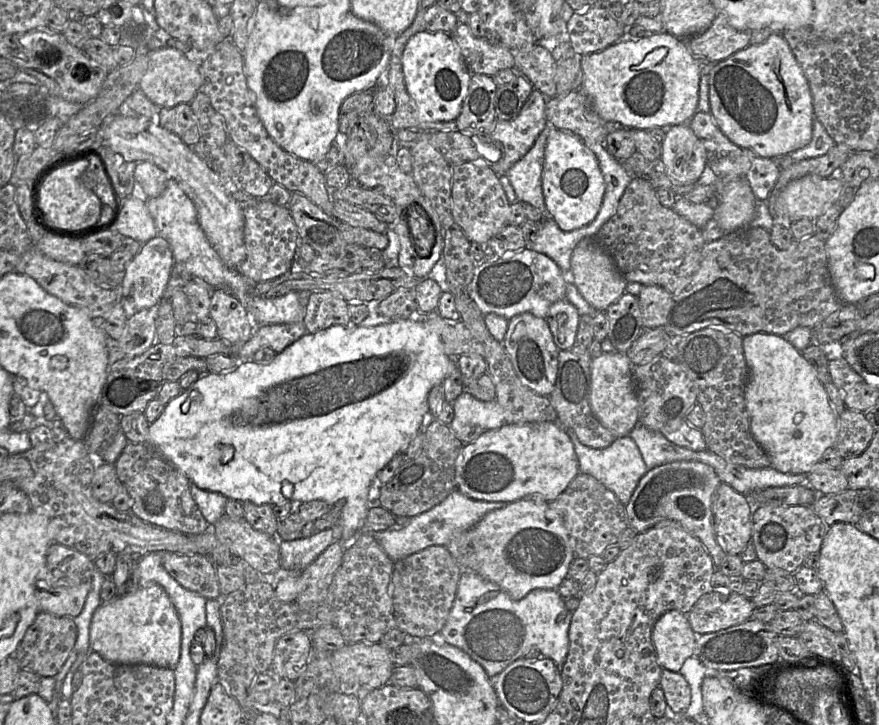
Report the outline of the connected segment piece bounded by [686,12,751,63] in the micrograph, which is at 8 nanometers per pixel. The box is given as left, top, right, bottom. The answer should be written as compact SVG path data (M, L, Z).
M718 12L711 26L702 34L686 40L694 57L705 57L719 62L746 48L751 31L739 31L729 25L725 14Z

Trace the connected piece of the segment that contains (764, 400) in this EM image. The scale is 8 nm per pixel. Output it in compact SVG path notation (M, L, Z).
M768 333L745 336L743 351L747 364L745 403L753 438L769 456L770 467L782 473L807 475L838 435L838 416L831 408L823 384L803 354L782 336Z

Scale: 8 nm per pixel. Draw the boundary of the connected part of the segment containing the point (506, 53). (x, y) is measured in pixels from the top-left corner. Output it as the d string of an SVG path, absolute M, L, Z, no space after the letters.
M458 24L450 34L458 45L471 74L493 77L503 69L514 69L515 61L508 48L502 44L492 45L485 37L475 37L468 24Z

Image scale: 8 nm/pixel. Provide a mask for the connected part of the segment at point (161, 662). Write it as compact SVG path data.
M154 584L101 604L92 617L90 648L113 664L149 664L174 670L180 659L181 623L166 591Z

